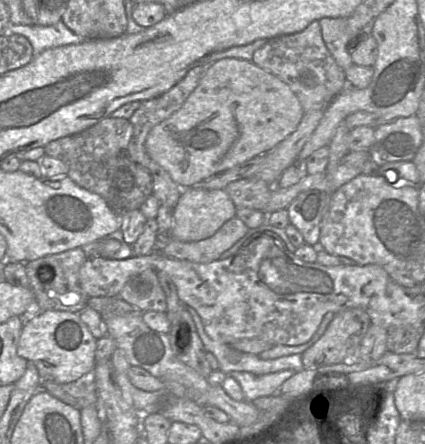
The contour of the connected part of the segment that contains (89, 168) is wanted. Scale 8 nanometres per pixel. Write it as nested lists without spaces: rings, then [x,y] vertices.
[[[106,117],[84,131],[47,143],[46,156],[62,161],[67,167],[67,176],[79,187],[102,197],[117,215],[137,210],[153,193],[152,177],[128,154],[128,145],[133,135],[133,126],[128,119]]]

